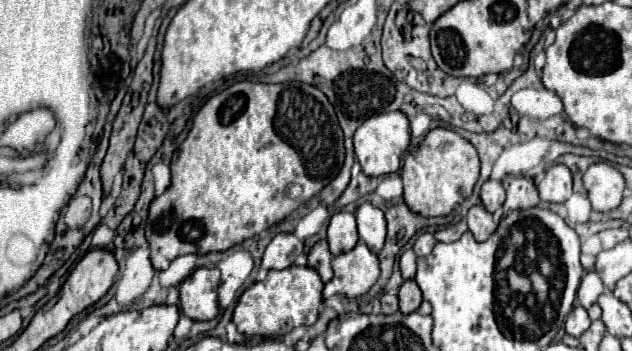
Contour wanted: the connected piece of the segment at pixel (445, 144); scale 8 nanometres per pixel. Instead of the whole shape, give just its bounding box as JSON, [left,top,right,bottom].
[400,127,480,217]

